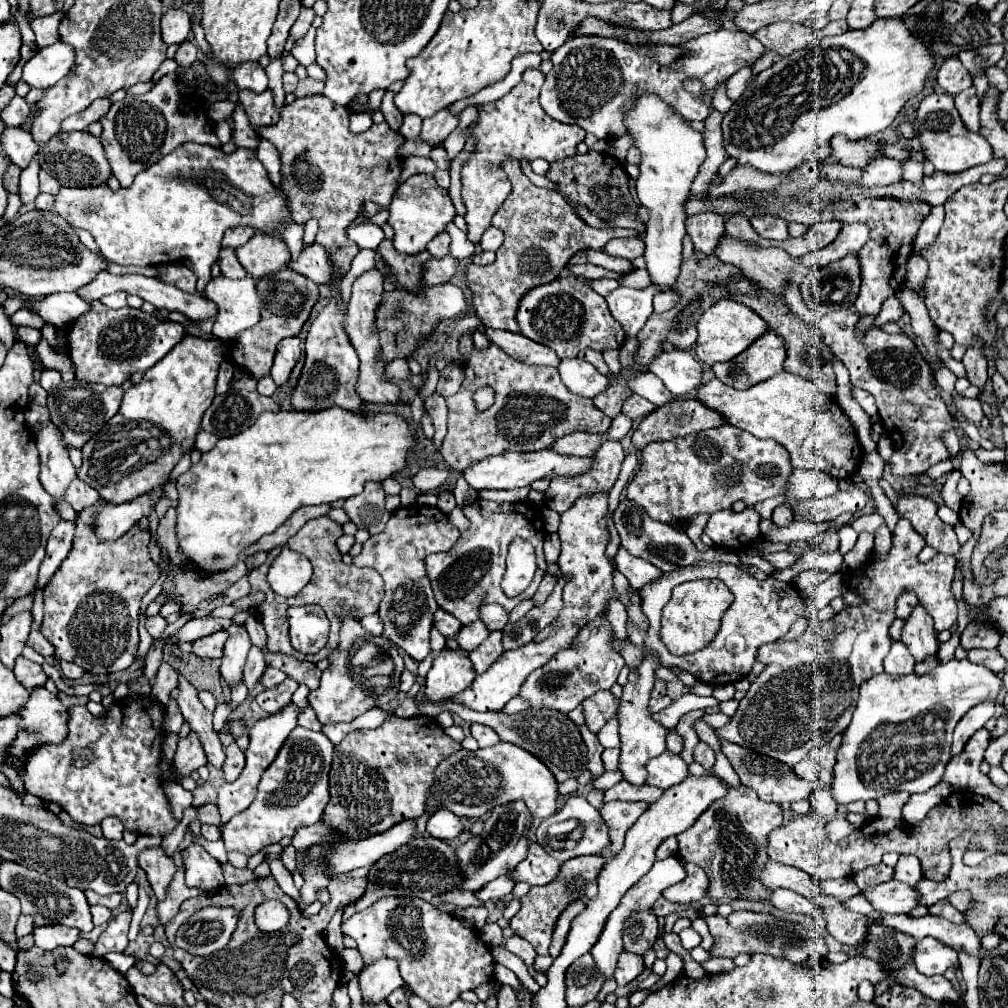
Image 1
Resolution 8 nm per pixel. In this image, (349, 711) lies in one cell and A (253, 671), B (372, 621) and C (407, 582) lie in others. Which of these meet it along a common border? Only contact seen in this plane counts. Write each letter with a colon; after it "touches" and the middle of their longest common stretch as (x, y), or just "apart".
A: apart
B: touches (366, 630)
C: touches (391, 641)

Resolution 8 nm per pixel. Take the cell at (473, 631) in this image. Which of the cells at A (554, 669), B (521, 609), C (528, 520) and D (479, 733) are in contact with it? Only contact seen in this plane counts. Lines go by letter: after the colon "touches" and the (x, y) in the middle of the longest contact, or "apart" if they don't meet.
A: apart
B: apart
C: touches (470, 622)
D: apart

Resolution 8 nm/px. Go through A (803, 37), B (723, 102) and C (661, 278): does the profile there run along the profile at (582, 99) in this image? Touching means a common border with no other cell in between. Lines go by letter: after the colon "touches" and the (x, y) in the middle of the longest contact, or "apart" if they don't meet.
A: touches (759, 41)
B: touches (714, 92)
C: touches (661, 98)

